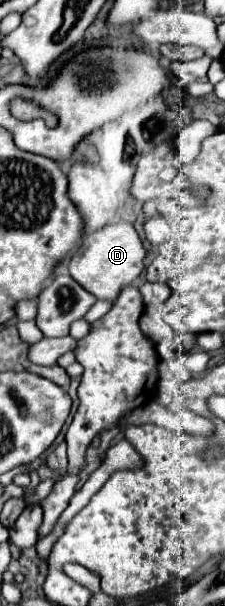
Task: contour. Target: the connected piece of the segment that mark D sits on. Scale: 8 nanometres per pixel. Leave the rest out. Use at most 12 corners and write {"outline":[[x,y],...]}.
{"outline":[[133,223],[89,233],[69,273],[115,301],[145,267]]}

